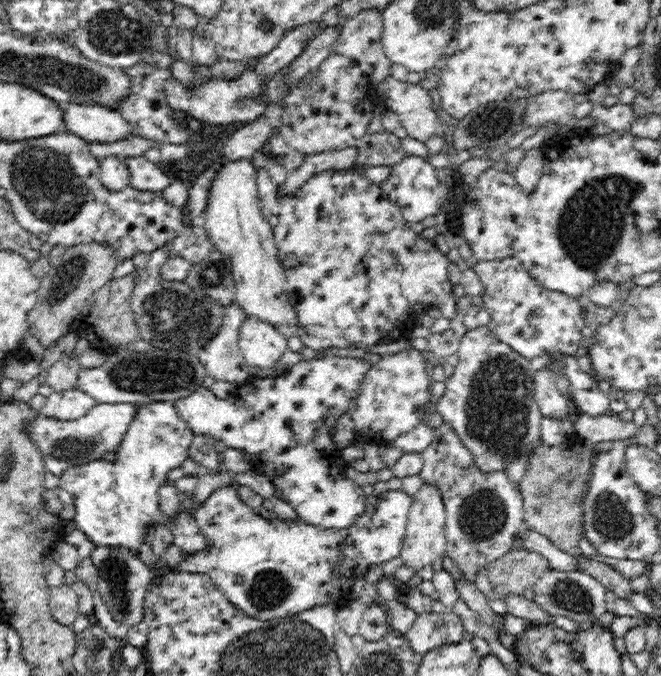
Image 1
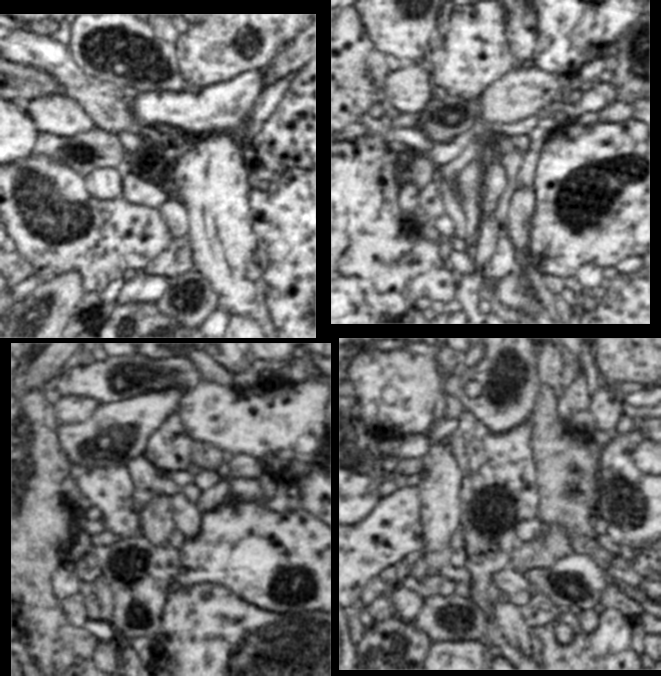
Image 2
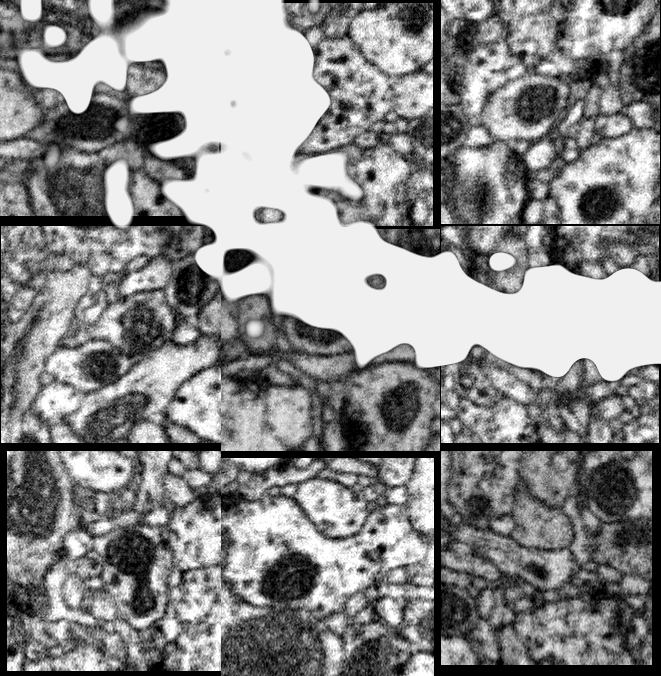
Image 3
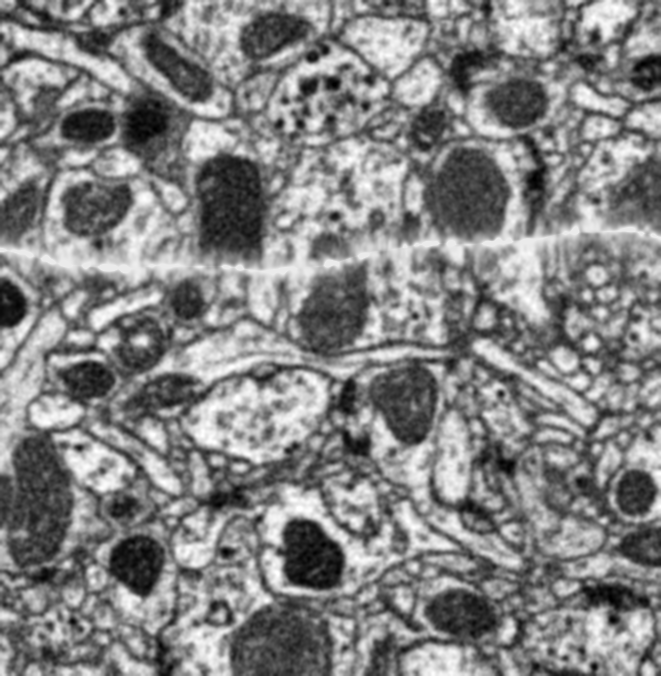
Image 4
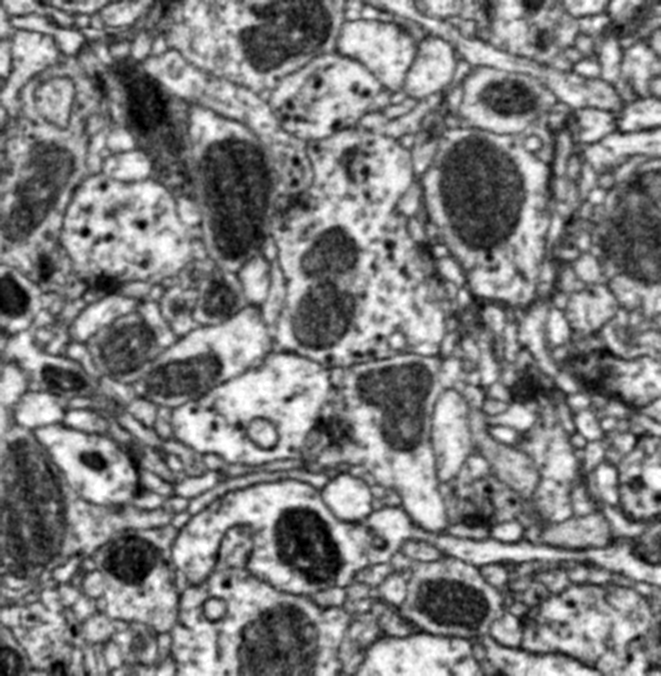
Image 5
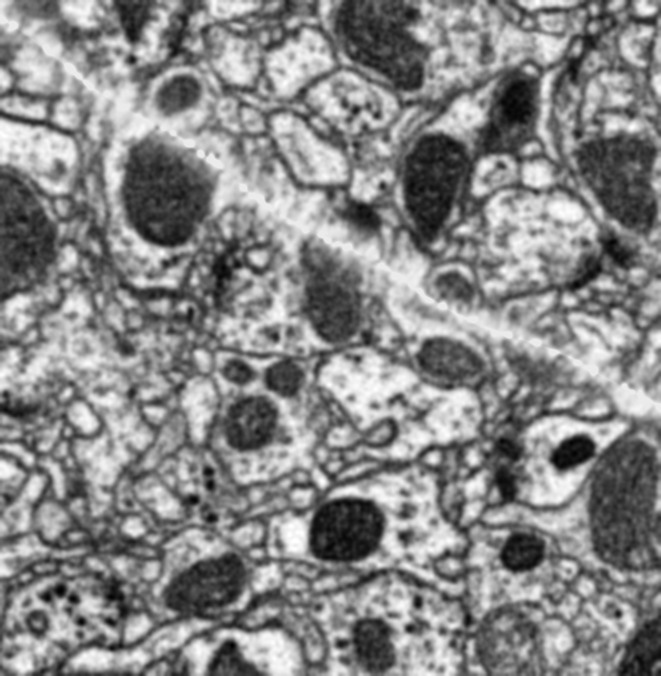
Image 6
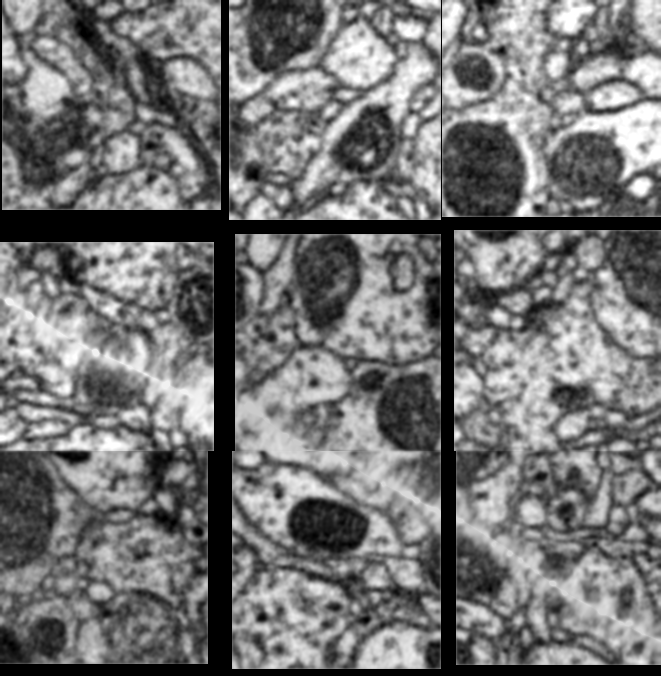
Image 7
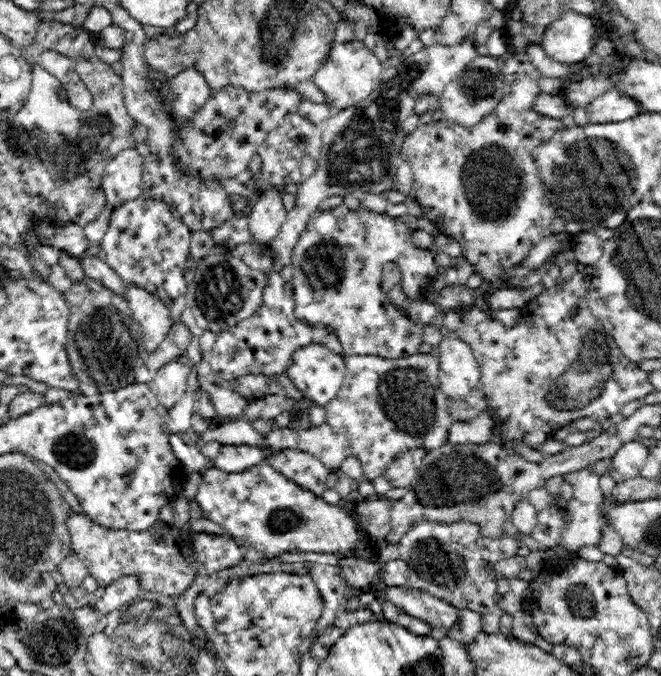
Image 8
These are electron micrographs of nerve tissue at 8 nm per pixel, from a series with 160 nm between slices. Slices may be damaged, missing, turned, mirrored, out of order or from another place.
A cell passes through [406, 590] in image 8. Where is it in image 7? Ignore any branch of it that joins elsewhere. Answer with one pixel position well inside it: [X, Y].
[468, 614]

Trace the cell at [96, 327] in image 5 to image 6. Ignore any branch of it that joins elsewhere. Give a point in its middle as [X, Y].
[607, 337]

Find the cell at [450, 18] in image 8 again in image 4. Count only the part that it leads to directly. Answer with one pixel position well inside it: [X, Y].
[419, 88]

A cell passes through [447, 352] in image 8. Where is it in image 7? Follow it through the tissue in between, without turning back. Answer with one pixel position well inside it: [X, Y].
[464, 388]

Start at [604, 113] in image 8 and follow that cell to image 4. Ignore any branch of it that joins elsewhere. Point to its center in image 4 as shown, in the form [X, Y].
[655, 118]

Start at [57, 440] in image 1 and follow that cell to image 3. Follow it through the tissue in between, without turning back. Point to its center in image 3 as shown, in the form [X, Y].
[106, 416]

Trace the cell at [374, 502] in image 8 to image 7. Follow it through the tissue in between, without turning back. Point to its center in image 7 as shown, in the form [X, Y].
[413, 528]

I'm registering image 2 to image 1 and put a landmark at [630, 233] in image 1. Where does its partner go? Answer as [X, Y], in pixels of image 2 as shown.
[618, 218]

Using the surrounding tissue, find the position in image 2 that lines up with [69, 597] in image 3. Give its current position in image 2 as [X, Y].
[74, 607]

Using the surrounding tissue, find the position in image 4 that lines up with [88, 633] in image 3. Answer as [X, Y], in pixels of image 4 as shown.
[89, 638]

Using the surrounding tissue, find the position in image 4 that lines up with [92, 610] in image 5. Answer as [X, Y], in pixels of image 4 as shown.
[99, 610]

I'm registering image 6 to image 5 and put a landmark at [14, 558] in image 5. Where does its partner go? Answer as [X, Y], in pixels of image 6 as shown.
[639, 554]

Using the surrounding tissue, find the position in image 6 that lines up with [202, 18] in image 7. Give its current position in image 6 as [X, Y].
[459, 42]

